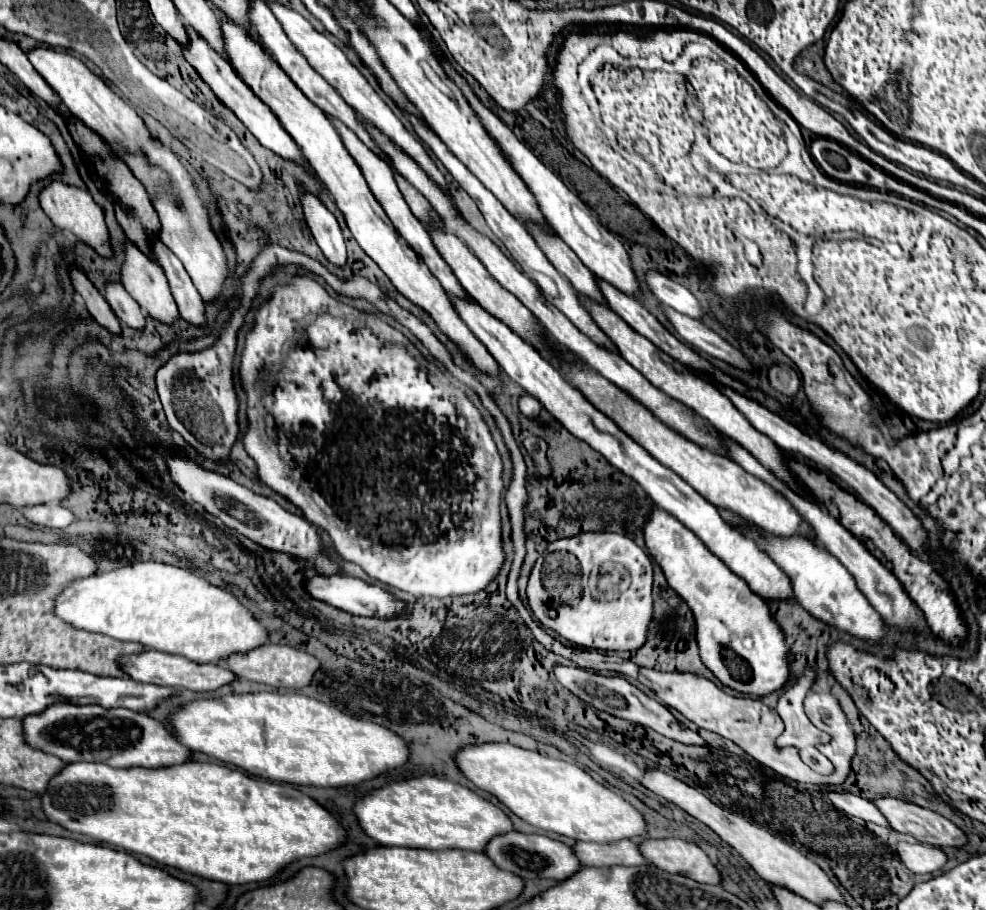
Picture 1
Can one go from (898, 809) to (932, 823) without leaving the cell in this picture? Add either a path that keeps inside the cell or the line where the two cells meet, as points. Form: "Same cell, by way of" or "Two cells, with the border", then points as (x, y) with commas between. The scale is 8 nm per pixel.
Same cell, by way of (921, 813)

